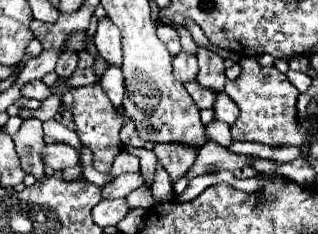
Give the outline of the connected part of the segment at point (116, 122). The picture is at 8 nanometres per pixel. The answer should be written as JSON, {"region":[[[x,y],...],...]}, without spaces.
{"region":[[[99,83],[85,85],[67,91],[62,97],[62,106],[69,107],[73,111],[73,121],[77,125],[77,135],[83,145],[87,145],[93,151],[93,165],[101,173],[109,173],[115,155],[123,149],[123,143],[119,139],[119,129],[123,127],[123,117],[115,115],[115,107],[111,105],[109,97],[105,97]]]}

